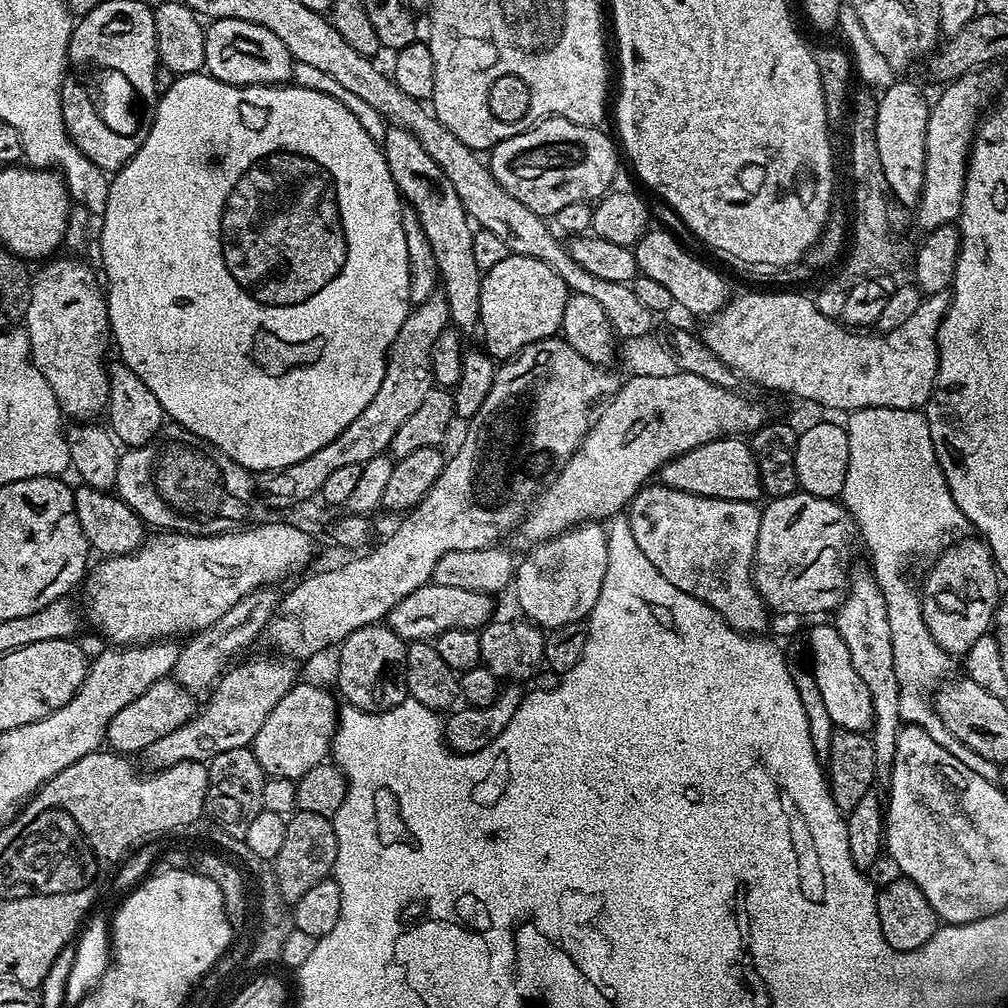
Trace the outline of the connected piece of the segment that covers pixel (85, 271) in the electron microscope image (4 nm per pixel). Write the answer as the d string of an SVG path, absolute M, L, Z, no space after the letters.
M80 258L56 259L49 259L43 265L45 268L31 277L31 287L26 295L28 309L23 321L28 333L28 349L32 351L34 366L42 378L50 382L61 413L65 417L73 416L73 421L88 422L99 412L101 415L108 406L108 369L104 360L104 343L110 340L108 301L101 277L92 273L90 265L83 264Z

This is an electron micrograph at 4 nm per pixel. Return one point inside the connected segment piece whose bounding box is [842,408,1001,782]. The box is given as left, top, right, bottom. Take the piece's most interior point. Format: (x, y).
(900, 502)

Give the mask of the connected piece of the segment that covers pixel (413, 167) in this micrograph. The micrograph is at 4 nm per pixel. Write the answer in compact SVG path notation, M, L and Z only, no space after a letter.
M389 127L382 147L403 203L418 214L418 222L422 222L422 230L426 230L426 239L430 241L430 250L434 250L434 262L440 271L438 284L448 303L449 321L460 330L475 329L480 322L482 270L478 262L474 262L474 224L462 206L462 198L458 198L454 186L450 186L450 178L442 174L442 166L426 154L422 142L407 128Z

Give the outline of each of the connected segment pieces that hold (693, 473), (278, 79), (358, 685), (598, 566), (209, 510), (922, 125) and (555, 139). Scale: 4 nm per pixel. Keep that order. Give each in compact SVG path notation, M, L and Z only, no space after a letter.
M740 438L711 440L673 460L667 460L658 473L659 483L671 484L695 496L726 498L742 502L756 502L761 499L758 464L747 443Z
M238 18L212 20L205 27L206 38L204 68L207 75L218 82L234 86L251 84L287 84L294 76L294 61L290 50L286 50L282 38L277 38L266 26L246 22Z
M377 622L367 624L354 630L344 640L340 641L338 651L340 657L336 660L336 684L340 687L339 695L345 696L347 703L353 708L361 708L367 712L385 712L401 704L406 699L404 685L404 659L407 656L408 644L387 623Z
M585 522L575 528L541 540L531 545L516 565L514 589L516 600L525 617L540 628L547 630L580 624L592 611L594 602L602 590L602 582L608 565L608 533L600 522Z
M183 430L172 431L176 432L170 433L168 437L165 435L159 442L144 444L141 448L128 448L127 451L121 455L120 465L118 466L116 482L114 485L115 495L119 496L121 500L125 500L126 503L130 505L136 513L138 513L145 525L151 526L156 530L185 532L186 534L194 534L195 536L217 536L220 532L230 532L239 529L241 525L247 521L244 519L246 519L252 512L252 496L254 500L253 473L249 472L247 468L243 468L243 466L241 466L238 462L234 462L234 458L230 458L225 452L218 450L210 442L206 442L202 438L198 438L192 432L186 432Z
M900 78L879 93L876 105L878 106L878 114L874 126L874 138L878 146L878 162L882 162L882 174L886 174L886 182L901 206L909 206L908 204L916 206L923 191L923 175L926 167L926 126L930 109L929 97L924 97L924 92L918 85Z
M549 116L535 124L533 128L526 129L522 134L514 134L514 138L506 138L506 142L498 142L490 150L490 167L494 178L502 186L502 190L506 190L506 194L514 194L514 198L518 198L518 202L522 202L522 206L526 206L530 210L534 210L534 214L545 218L555 217L558 210L562 210L562 206L570 206L570 202L595 202L605 195L613 187L612 179L616 176L616 152L618 156L618 144L615 139L612 140L606 133L600 132L599 127L591 128L590 126L582 126L578 122L570 122L561 116Z

